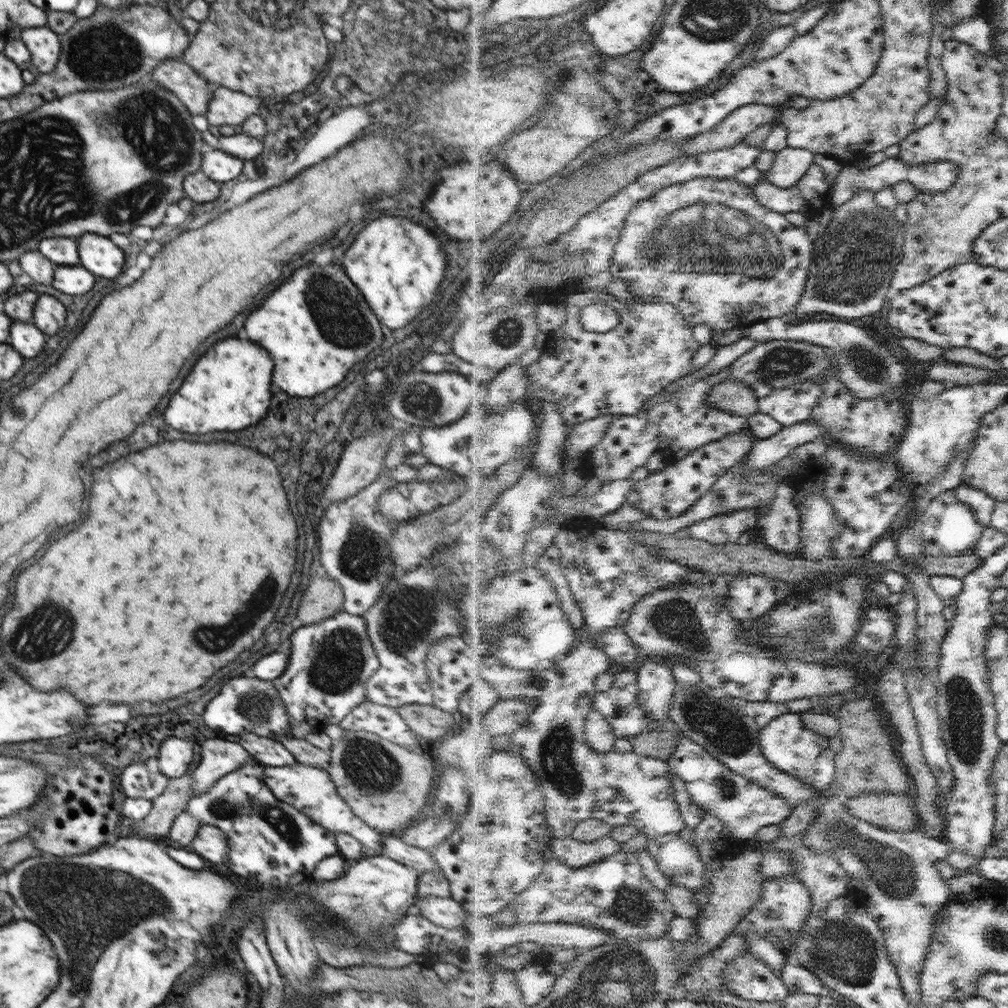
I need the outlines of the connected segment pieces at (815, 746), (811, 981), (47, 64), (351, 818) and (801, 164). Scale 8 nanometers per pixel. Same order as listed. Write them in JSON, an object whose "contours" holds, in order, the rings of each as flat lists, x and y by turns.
{"contours":[[[788,712,772,720,772,722,761,731,761,743,764,754,770,763,784,770,784,772,799,776,805,783,810,783,819,791,831,790,832,784,836,782,837,753,831,747,831,738,808,728,801,713]],[[787,962,782,977,794,996,821,996,827,991,825,982,813,970,802,964]],[[48,26,28,28,21,32,20,40,31,54,31,61,44,74,54,70,61,53,61,42]],[[296,762,294,766,266,767,263,773,263,781,273,792,273,795,281,801,290,803,315,823,320,824,333,834,345,832,353,836,378,854,383,846,383,835,370,828,351,808,347,802,337,793,335,784,329,777,326,769,314,768]],[[786,148,777,154,774,167,767,177,778,187,792,188,800,184,816,164,816,156,816,153,806,148]]]}

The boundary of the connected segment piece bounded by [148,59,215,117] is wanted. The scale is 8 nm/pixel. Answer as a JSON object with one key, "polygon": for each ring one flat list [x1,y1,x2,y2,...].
{"polygon":[[168,59,159,63,148,77,174,93,192,115,206,117,215,87,189,64,180,59]]}

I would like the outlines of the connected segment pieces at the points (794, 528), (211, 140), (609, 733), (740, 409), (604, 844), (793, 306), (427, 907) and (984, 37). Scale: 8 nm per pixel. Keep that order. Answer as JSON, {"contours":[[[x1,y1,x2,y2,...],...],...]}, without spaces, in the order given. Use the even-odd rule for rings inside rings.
{"contours":[[[784,480,777,500,768,513,761,515,757,528,762,531,762,536,772,548,789,553,794,558,802,558,803,516,794,502,796,492,796,488]],[[209,131,202,132,201,135,206,148,223,150,244,161,256,159,263,152,263,140,248,135,235,134,234,136,216,137]],[[596,706,589,714,587,734,589,743,596,749,598,754,608,754,608,752,615,750,614,746,616,746,619,736,606,715,600,712,600,709,597,709]],[[727,378,713,387,709,403,750,418,761,411,760,399,752,385]],[[612,835,594,842,581,842,574,837,558,839,552,844,552,852,574,868,590,866,613,854,623,852,623,845,618,843]],[[707,177,664,188,654,199,640,203,640,207,634,209,630,213,630,219,626,221,622,240,617,246,617,256,614,257,610,272,615,278,620,278,628,284,629,292,633,296,643,301,648,300,655,303,666,301,675,304,686,315,686,318,693,326,696,324,706,324,712,329,714,338,717,338,728,330,734,330,734,328,740,326,751,326,769,318,790,318,794,316,806,293,811,268,815,261,815,250,817,250,816,240,812,239,812,236,806,232,806,229,792,224,789,216,766,207,758,199,754,187,746,185,737,179,719,180,718,178]],[[418,895,414,902,414,909,420,911,421,916,428,921,438,926,447,926,447,928,459,928,467,922,469,915,474,915,466,913,462,905,455,902,451,896,419,898]],[[976,15,957,22,951,28,951,38,972,45,978,52,989,54,994,51,994,42,990,39,991,26,981,15]]]}

